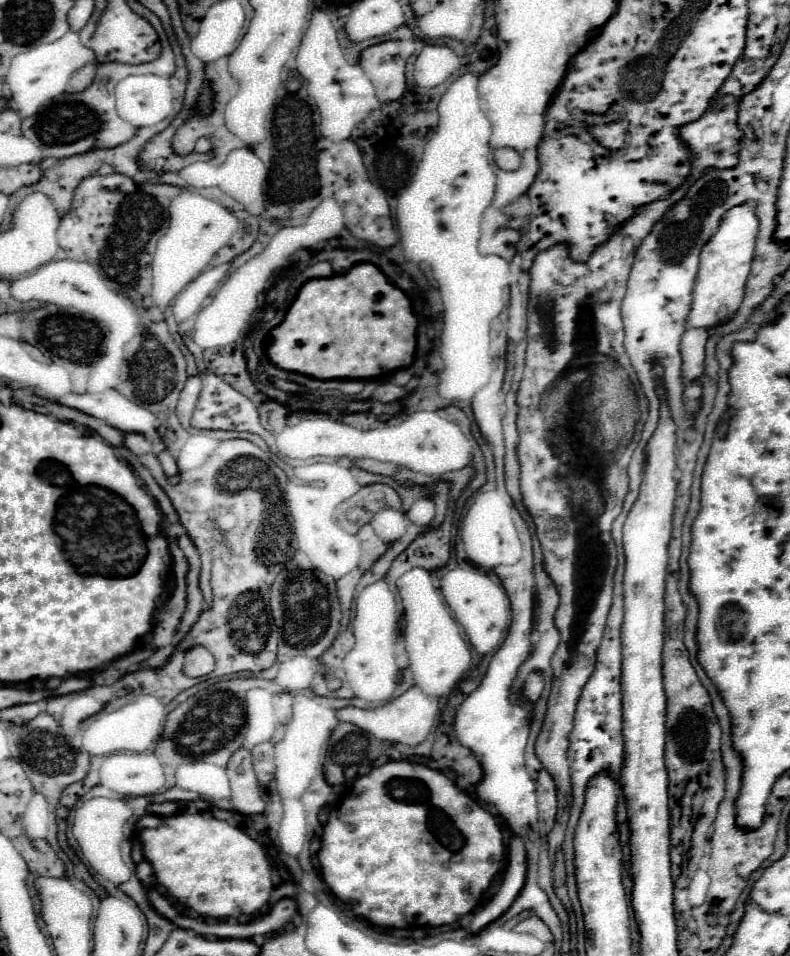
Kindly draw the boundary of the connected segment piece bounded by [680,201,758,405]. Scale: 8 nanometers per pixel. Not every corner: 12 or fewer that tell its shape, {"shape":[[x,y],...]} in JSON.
{"shape":[[750,201],[700,253],[680,351],[696,405],[708,329],[734,317],[758,237]]}

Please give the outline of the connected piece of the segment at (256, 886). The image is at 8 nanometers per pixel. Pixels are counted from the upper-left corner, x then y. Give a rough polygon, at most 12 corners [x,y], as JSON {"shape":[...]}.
{"shape":[[209,810],[138,837],[168,895],[200,915],[270,901],[265,848]]}

